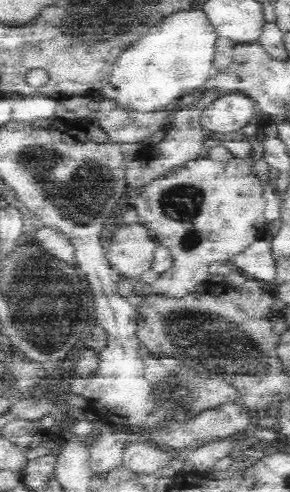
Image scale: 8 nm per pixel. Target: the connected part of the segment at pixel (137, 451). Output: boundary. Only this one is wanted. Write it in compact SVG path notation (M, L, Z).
M144 441L127 442L125 445L121 467L127 468L138 476L152 474L156 470L168 466L168 462L173 459L169 454Z

